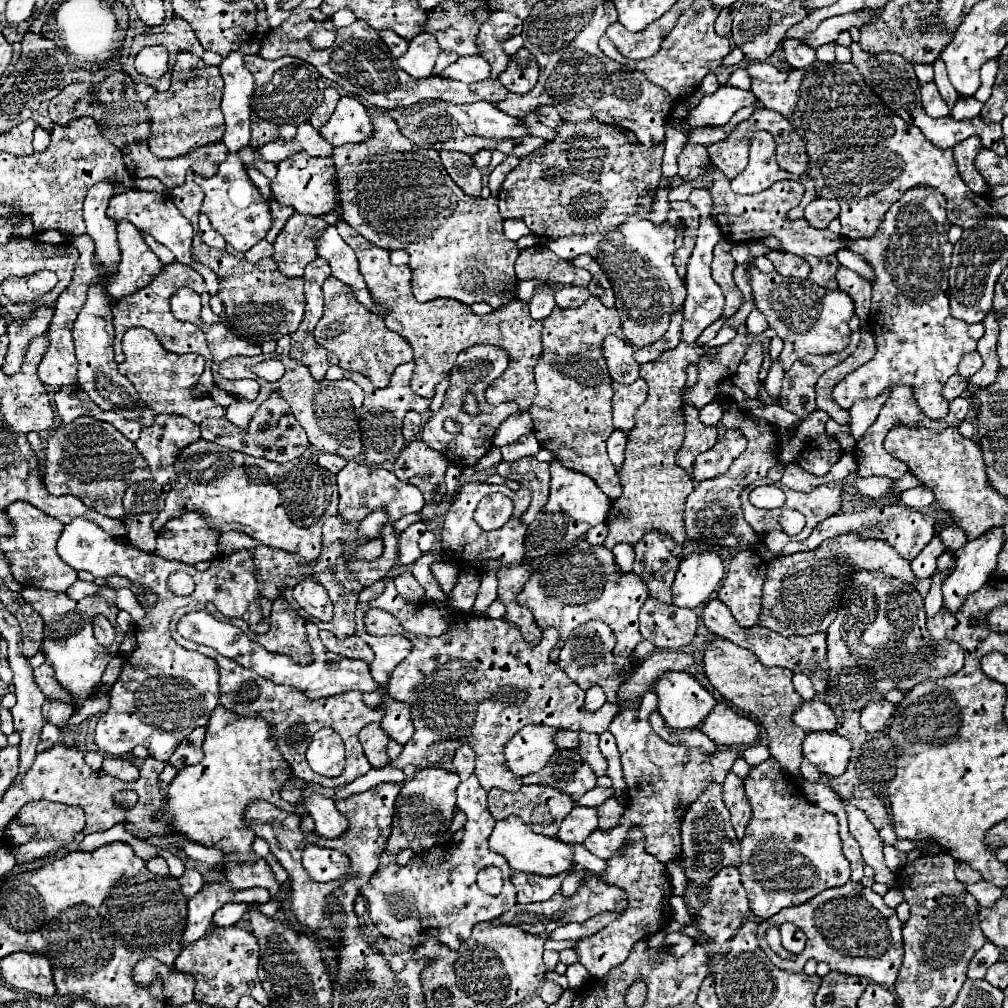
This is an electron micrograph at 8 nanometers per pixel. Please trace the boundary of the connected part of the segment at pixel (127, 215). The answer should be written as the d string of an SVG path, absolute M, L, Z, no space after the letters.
M129 190L123 194L117 194L111 198L109 208L107 208L107 216L111 216L111 220L119 222L119 220L129 220L133 226L137 226L143 234L153 236L157 242L161 242L163 246L167 246L177 262L181 264L191 264L191 240L193 240L193 226L189 224L189 220L177 210L177 206L173 204L169 194L157 194L157 192L143 192L143 190Z

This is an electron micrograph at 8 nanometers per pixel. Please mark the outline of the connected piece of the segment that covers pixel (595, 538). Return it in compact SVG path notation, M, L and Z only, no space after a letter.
M597 524L595 528L591 528L587 534L585 534L585 540L589 540L591 544L603 544L603 540L607 538L607 524Z

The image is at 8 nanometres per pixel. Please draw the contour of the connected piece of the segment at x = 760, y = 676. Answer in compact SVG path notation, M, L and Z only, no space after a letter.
M709 636L709 638L711 640L705 642L705 660L703 660L705 676L709 678L713 688L721 692L723 698L727 698L739 710L753 714L763 724L769 736L771 756L779 760L781 768L791 776L801 776L799 762L803 758L801 744L805 738L805 730L791 722L791 714L795 712L795 708L799 708L803 698L793 688L791 682L793 672L787 668L765 666L759 662L759 658L753 652L739 648L729 640L717 636Z

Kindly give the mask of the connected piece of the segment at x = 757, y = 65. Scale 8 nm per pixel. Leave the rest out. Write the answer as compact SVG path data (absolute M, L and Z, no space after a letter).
M815 60L811 66L799 70L777 70L767 62L751 62L747 64L747 72L753 78L751 92L757 96L757 100L765 108L787 116L787 120L791 120L791 126L805 140L811 158L809 174L815 180L821 198L835 198L839 202L841 206L839 222L843 226L841 234L845 238L849 240L871 238L879 230L879 224L883 222L883 216L887 208L893 204L893 200L899 200L899 196L903 196L909 188L919 184L927 184L941 190L941 194L947 198L947 218L955 226L971 228L983 218L997 216L989 200L973 194L961 180L953 158L953 148L947 150L935 148L917 126L911 126L903 122L899 116L895 116L879 100L879 96L871 92L871 88L865 84L863 76L859 76L859 70L851 62L827 64Z

